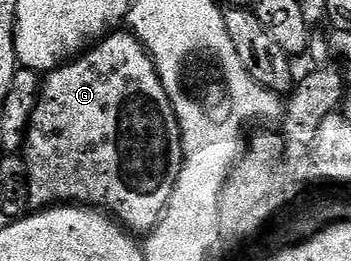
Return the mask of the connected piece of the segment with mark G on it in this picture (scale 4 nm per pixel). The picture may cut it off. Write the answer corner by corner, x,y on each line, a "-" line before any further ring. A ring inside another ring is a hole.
123,31
108,33
74,61
52,69
42,78
37,107
25,134
29,195
35,207
56,203
94,207
114,217
124,230
146,235
163,218
177,175
181,175
181,127
151,54
134,33
119,32

